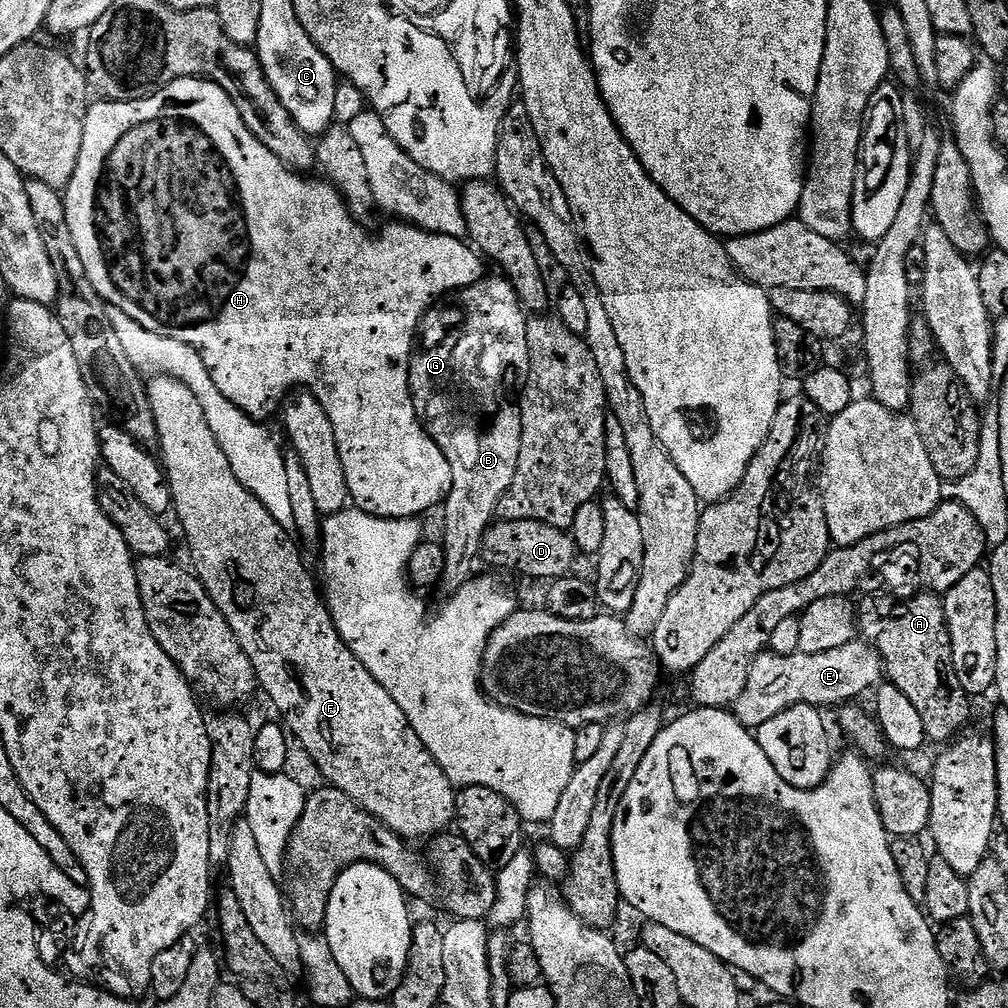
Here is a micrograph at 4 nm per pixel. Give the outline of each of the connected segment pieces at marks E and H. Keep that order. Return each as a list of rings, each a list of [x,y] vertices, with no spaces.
[[[864,638],[851,640],[846,642],[846,646],[838,646],[838,650],[826,650],[822,654],[798,651],[792,656],[783,656],[765,650],[752,662],[746,690],[742,690],[736,699],[734,714],[745,728],[755,730],[770,722],[770,718],[799,704],[840,706],[855,701],[852,700],[855,696],[868,691],[871,693],[881,683],[884,675],[884,660],[879,648]]]
[[[187,76],[170,82],[153,96],[141,100],[104,100],[99,103],[93,103],[88,109],[78,166],[74,170],[74,178],[70,178],[62,192],[66,222],[93,292],[105,304],[134,318],[134,322],[146,330],[196,348],[214,386],[218,386],[220,393],[231,404],[241,408],[251,420],[264,422],[276,411],[277,415],[289,399],[292,387],[307,390],[316,396],[326,414],[330,414],[350,500],[359,511],[384,520],[406,520],[423,517],[423,512],[430,511],[436,503],[437,507],[452,490],[452,467],[447,454],[432,439],[431,431],[420,425],[420,416],[416,413],[417,401],[408,393],[408,343],[412,340],[412,328],[415,327],[416,316],[420,316],[424,309],[424,303],[432,300],[436,292],[443,292],[444,288],[456,288],[456,284],[476,280],[476,276],[480,276],[480,271],[486,267],[485,261],[461,237],[427,232],[411,222],[388,222],[392,224],[381,230],[380,240],[375,240],[364,229],[365,225],[352,215],[343,194],[333,183],[324,178],[308,180],[312,178],[279,160],[248,129],[232,93],[215,80]]]

